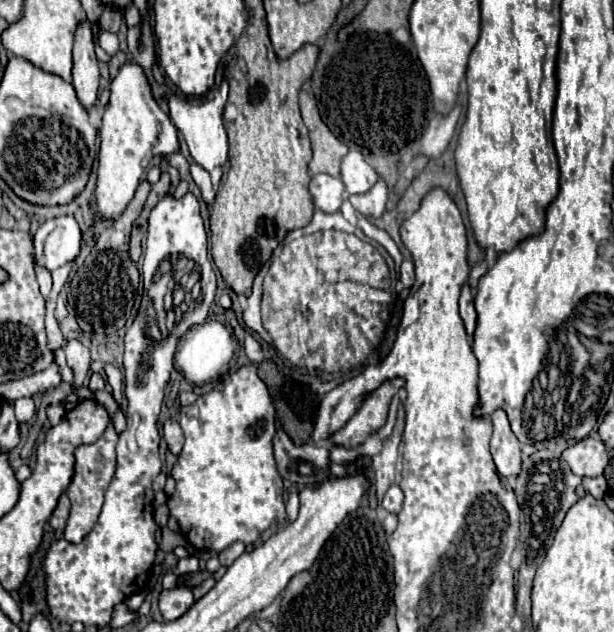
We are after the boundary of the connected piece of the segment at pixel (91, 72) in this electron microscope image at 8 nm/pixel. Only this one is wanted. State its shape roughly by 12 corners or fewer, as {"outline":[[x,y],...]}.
{"outline":[[89,20],[75,30],[73,86],[89,110],[99,66]]}

